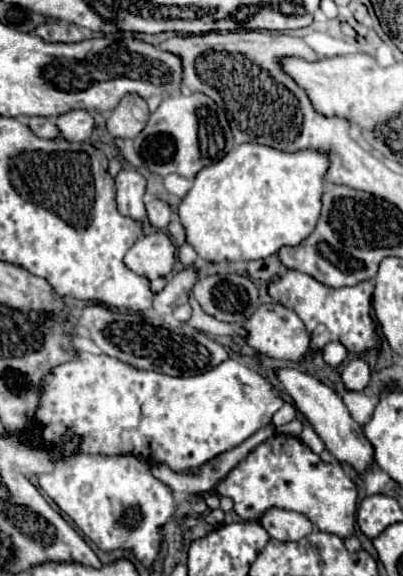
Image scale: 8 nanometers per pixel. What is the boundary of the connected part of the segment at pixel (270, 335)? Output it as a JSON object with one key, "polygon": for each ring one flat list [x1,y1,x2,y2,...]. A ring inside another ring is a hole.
{"polygon":[[259,305,259,309,245,321,245,343,249,347,253,347,255,351,273,357,273,359,287,359,287,361,295,361,299,363,301,359,309,359,309,335,305,331,305,325,301,323,301,319,287,307,283,305]]}

